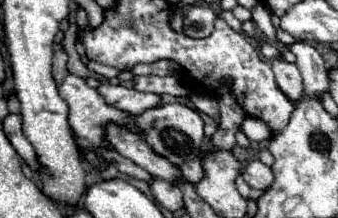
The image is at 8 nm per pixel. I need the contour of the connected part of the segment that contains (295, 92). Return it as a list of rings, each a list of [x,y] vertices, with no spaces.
[[[275,57],[271,61],[271,67],[273,67],[273,73],[275,73],[277,87],[285,95],[289,95],[289,99],[293,99],[293,103],[301,101],[305,97],[305,89],[303,89],[303,83],[301,83],[301,75],[299,75],[297,65],[295,63],[285,63],[279,57]]]

